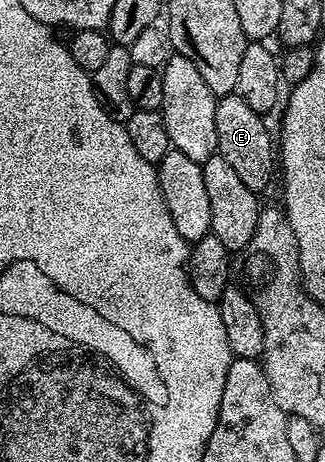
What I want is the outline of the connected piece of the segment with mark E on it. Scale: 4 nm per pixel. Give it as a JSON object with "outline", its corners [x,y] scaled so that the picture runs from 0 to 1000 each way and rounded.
{"outline":[[[735,203],[683,206],[668,216],[662,236],[662,297],[668,333],[723,364],[723,374],[745,387],[760,409],[812,418],[846,396],[846,292],[828,286],[818,260]]]}

